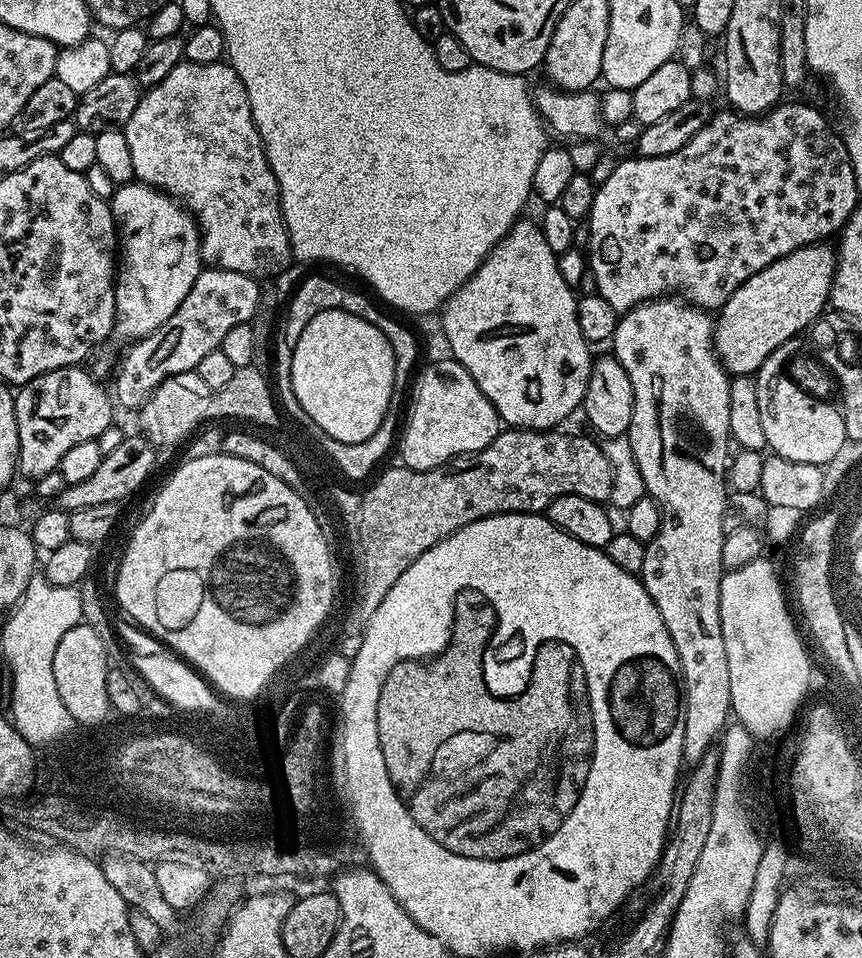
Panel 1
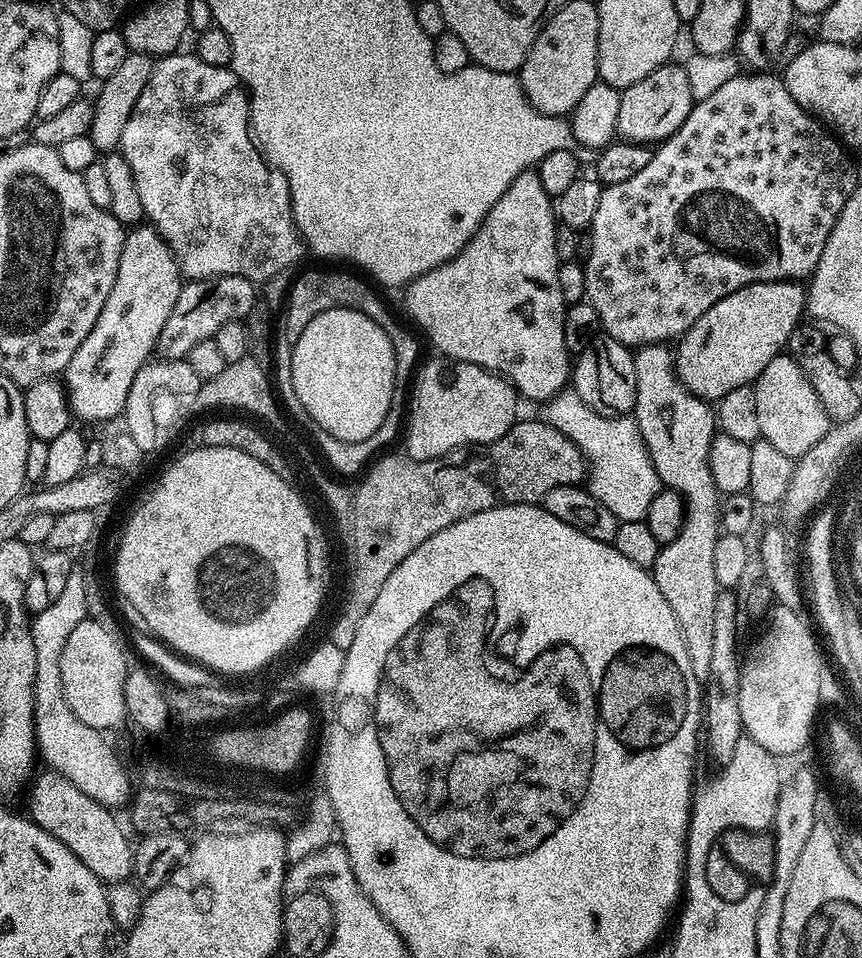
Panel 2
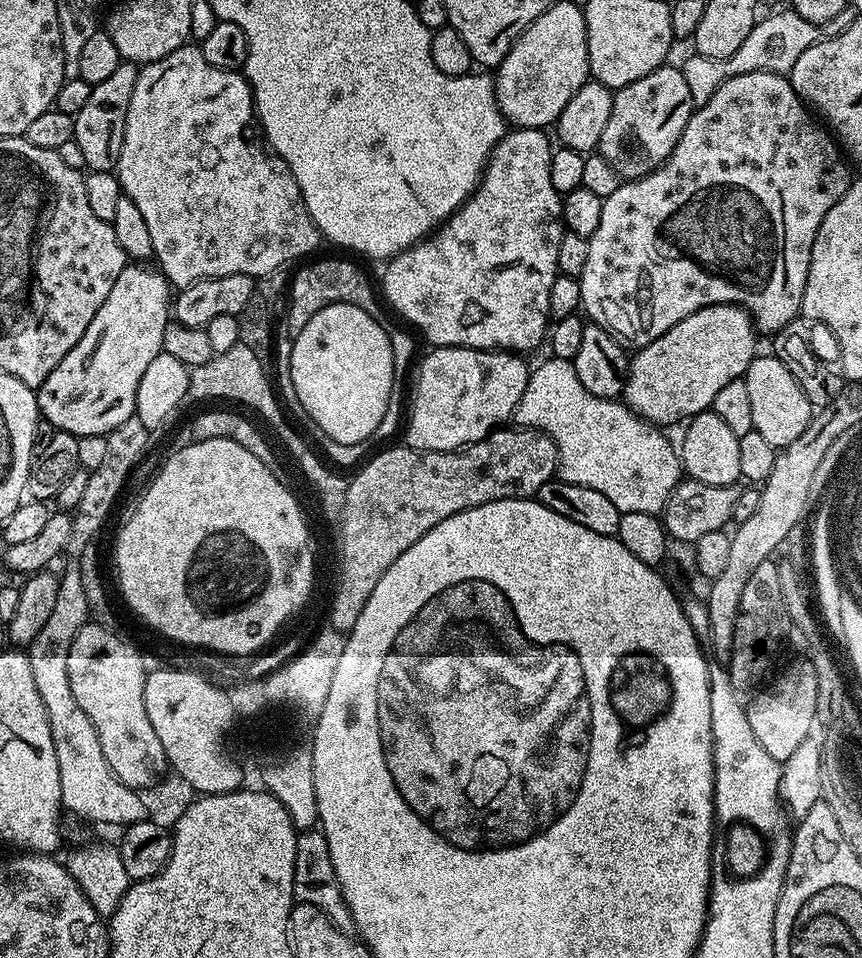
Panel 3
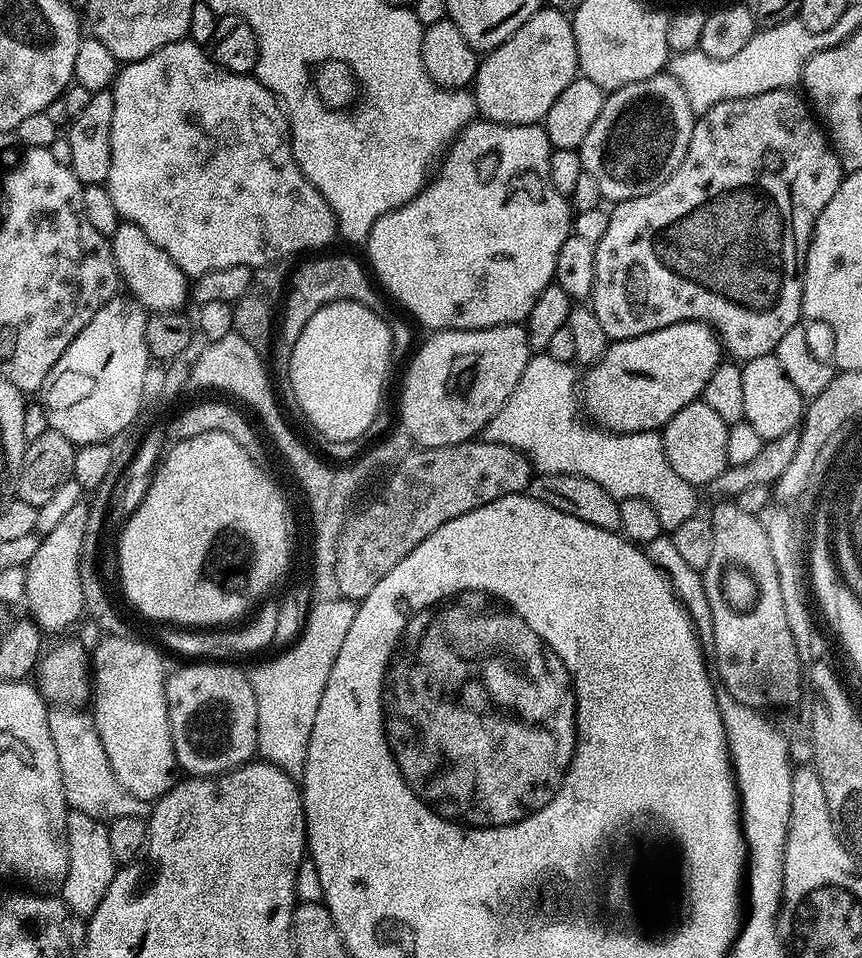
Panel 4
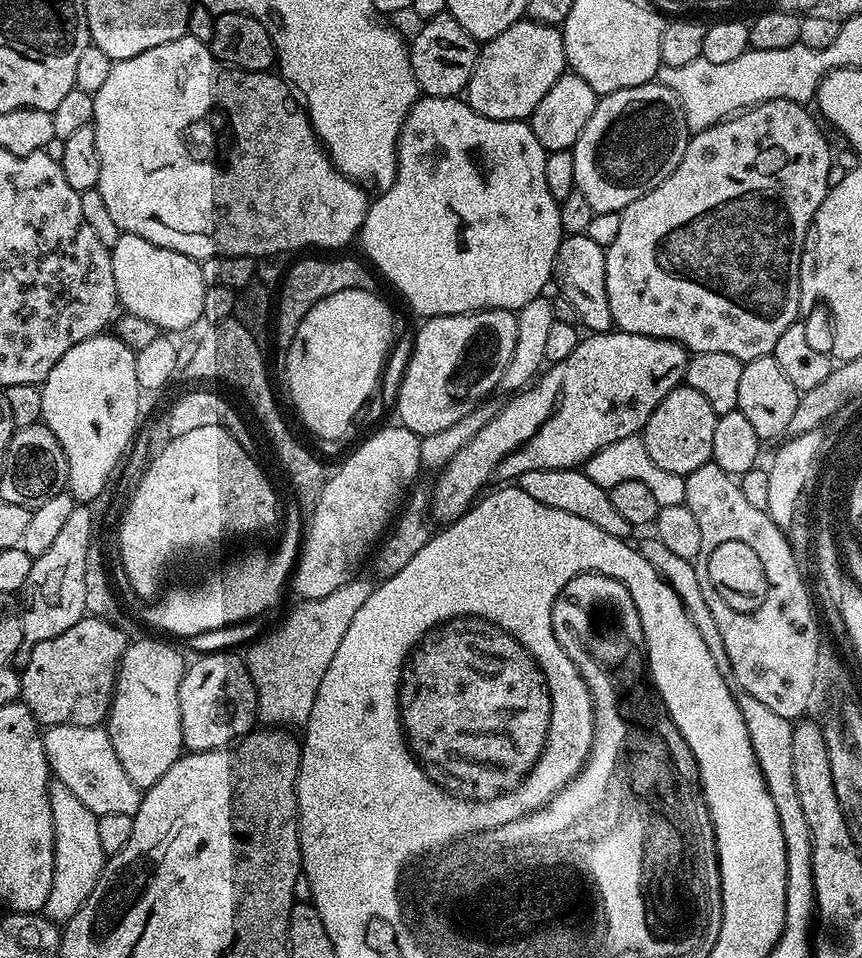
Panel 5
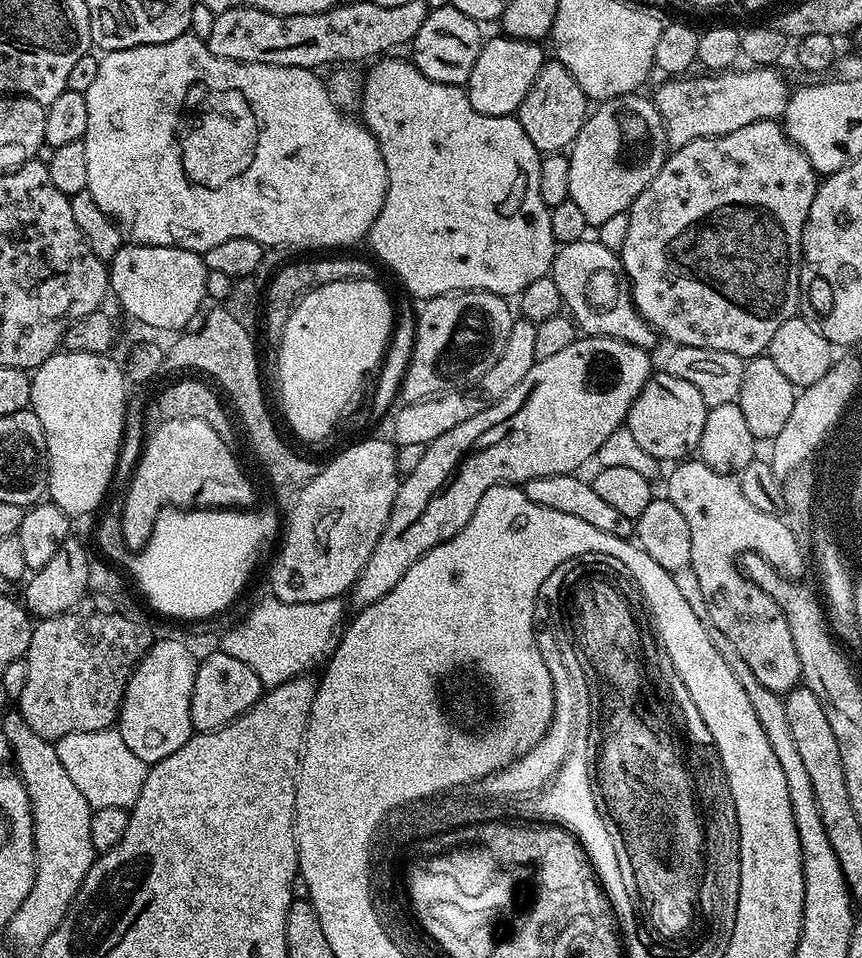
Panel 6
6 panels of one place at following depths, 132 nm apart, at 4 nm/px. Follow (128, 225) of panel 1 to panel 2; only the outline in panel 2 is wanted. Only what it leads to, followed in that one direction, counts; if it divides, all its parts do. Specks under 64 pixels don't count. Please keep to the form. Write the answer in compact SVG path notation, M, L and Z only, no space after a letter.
M151 226L133 227L124 237L114 290L110 290L94 330L86 334L86 342L78 346L62 373L68 407L77 421L103 422L123 413L130 382L155 353L158 334L162 334L162 326L166 326L166 318L178 302L181 287L180 268L167 242Z

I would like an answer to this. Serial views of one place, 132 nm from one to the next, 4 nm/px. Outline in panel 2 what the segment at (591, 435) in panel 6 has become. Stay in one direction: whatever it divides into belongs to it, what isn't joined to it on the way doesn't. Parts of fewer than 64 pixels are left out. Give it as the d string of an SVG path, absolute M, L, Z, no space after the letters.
M771 280L761 284L751 284L734 294L726 294L690 330L679 337L674 348L674 367L676 376L683 384L703 400L715 402L722 394L730 394L738 386L749 386L755 382L762 370L770 366L775 356L785 351L790 334L796 324L801 323L806 312L806 288L803 283L794 280Z

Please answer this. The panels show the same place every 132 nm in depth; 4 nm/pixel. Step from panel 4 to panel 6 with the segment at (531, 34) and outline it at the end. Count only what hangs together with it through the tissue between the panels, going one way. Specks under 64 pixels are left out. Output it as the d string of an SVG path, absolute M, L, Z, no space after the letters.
M497 34L493 40L485 39L466 85L470 106L474 106L478 114L487 116L515 114L522 106L522 98L526 98L530 86L534 86L534 78L538 78L546 63L546 55L540 47L535 40L519 40L503 34Z

